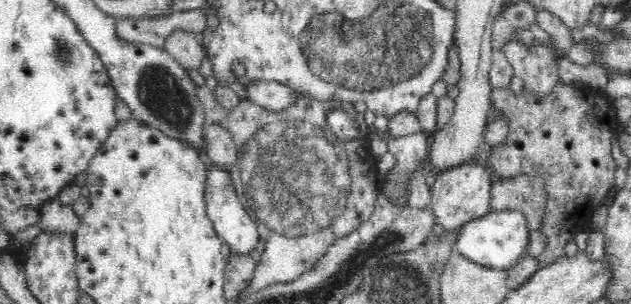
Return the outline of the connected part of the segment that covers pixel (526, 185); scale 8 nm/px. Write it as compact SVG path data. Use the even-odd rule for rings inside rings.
M516 175L509 178L497 178L490 191L491 211L520 211L524 215L529 242L527 255L538 257L544 252L545 240L538 228L546 208L545 180L537 175Z

